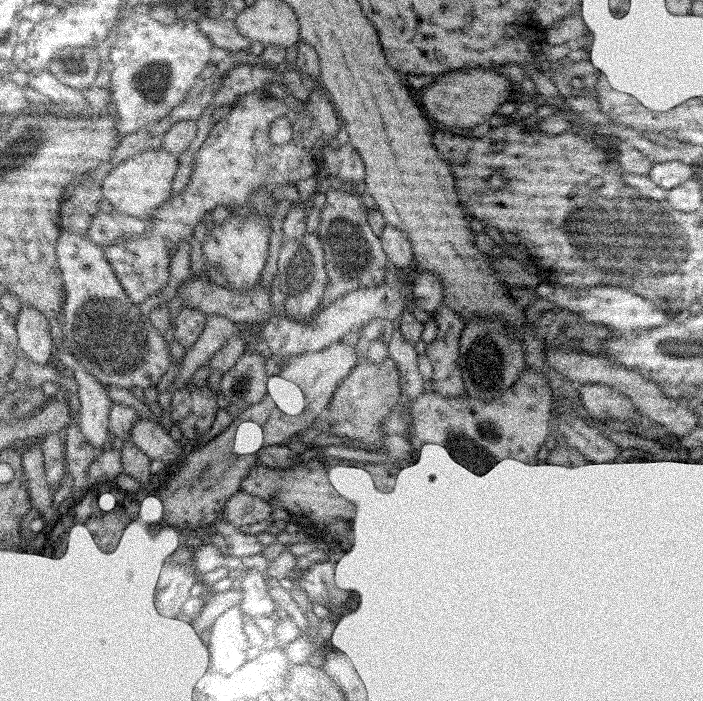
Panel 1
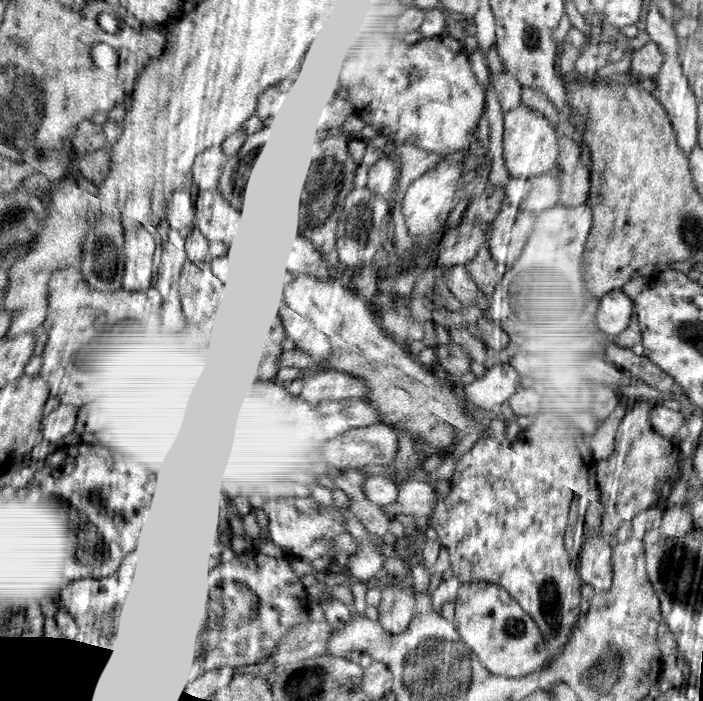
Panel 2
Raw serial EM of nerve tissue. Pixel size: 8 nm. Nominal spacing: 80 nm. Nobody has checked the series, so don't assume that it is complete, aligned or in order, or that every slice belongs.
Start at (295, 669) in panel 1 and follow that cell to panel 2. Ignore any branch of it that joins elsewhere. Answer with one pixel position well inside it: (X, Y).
(307, 640)

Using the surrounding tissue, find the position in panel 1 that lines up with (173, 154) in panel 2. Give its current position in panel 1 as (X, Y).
(429, 248)

